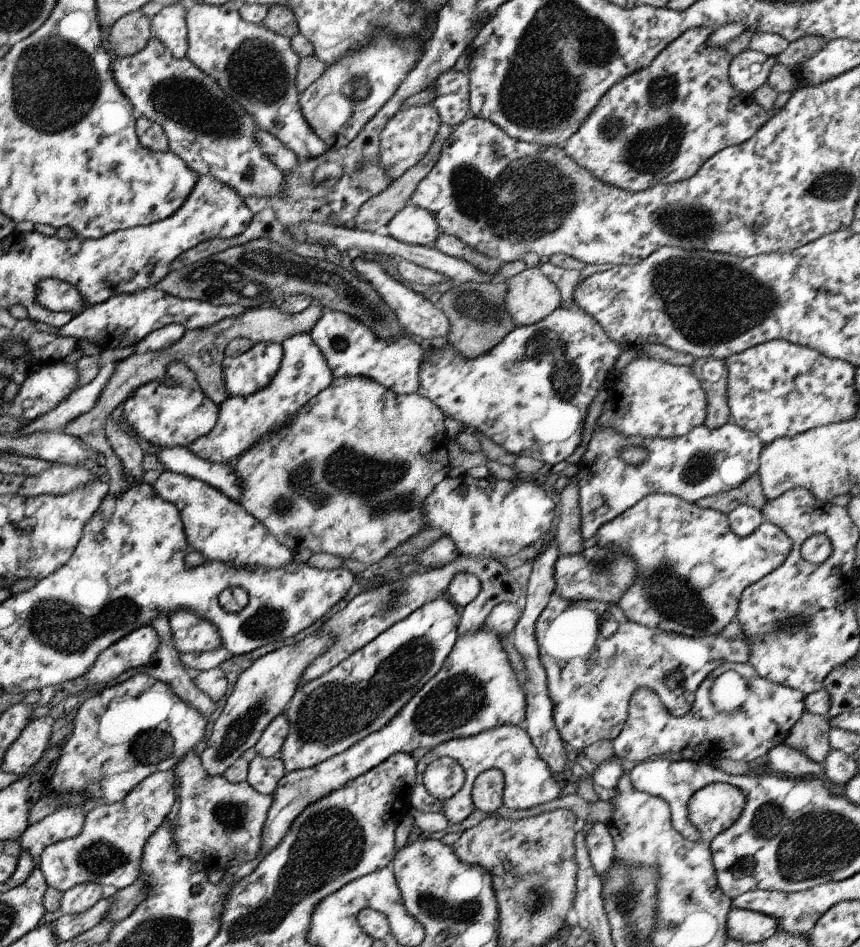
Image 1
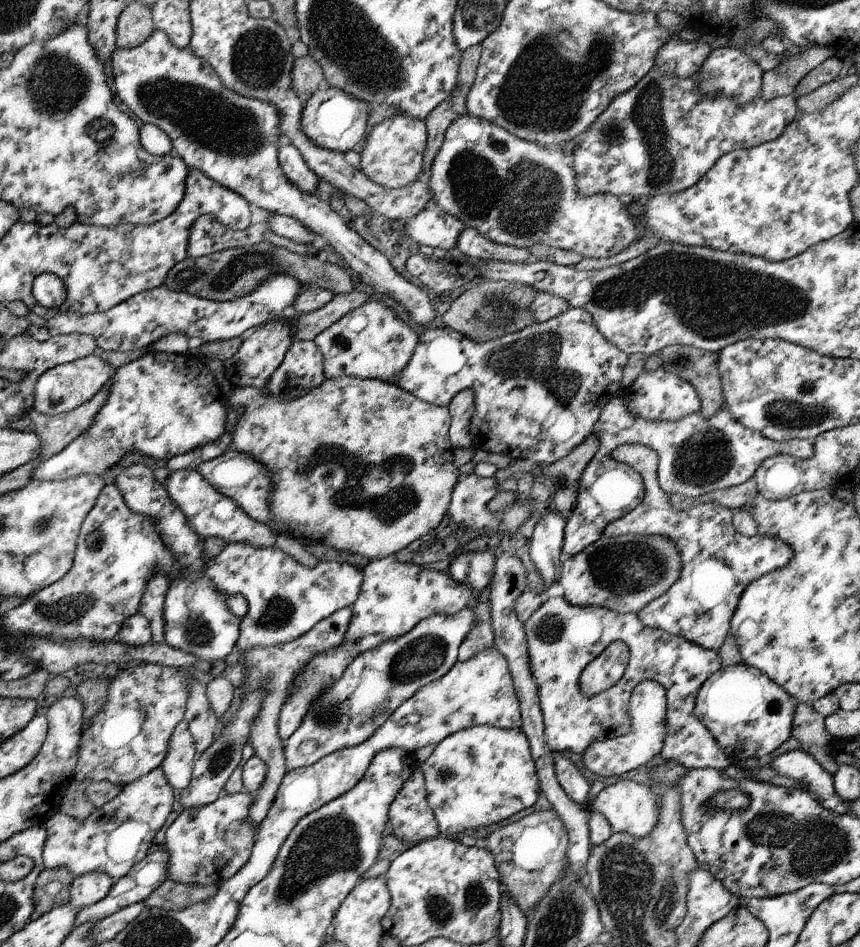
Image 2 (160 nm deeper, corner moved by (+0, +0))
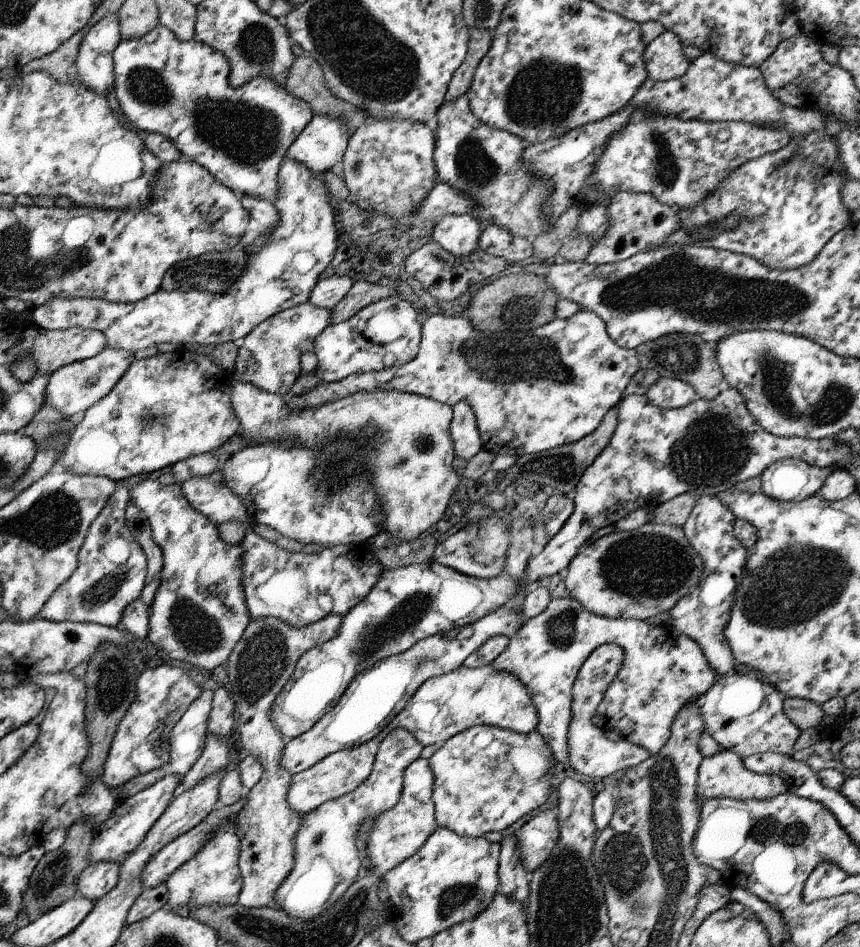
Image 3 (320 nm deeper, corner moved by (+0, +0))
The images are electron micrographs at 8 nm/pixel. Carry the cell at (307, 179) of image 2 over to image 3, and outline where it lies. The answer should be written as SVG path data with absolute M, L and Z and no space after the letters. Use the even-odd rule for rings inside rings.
M284 160L279 171L279 198L272 204L279 212L278 222L265 236L268 240L261 247L244 247L250 257L246 271L235 280L226 291L211 293L210 291L181 292L178 289L166 292L160 288L154 294L135 303L110 302L101 298L66 298L54 297L44 304L31 308L32 320L42 330L51 331L80 327L96 329L107 335L107 346L115 349L126 349L136 352L140 348L156 346L162 342L176 344L210 344L230 343L246 338L260 323L279 312L307 303L311 292L318 286L320 274L332 262L338 248L338 234L334 226L334 214L328 202L328 194L324 184L312 174L312 169L298 161Z

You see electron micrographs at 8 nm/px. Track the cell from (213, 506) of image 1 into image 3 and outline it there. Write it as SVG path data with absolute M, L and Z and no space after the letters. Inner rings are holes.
M216 470L208 476L191 478L180 486L191 505L217 526L229 520L248 523L247 507L242 497L227 485L224 472Z

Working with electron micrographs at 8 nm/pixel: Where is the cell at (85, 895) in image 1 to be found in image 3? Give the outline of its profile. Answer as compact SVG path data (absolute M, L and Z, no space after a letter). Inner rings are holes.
M114 861L91 862L78 877L78 894L93 902L102 899L119 883L120 870Z

